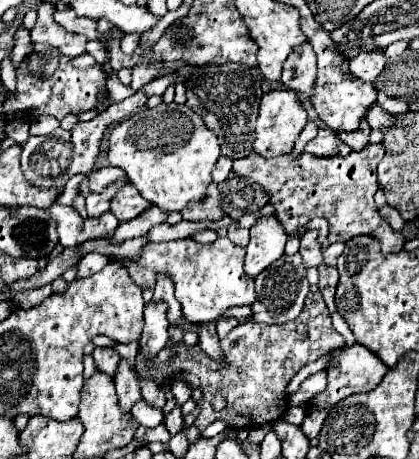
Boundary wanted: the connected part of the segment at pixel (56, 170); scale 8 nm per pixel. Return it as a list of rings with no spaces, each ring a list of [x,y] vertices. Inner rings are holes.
[[[139,90],[131,98],[125,98],[123,102],[117,102],[117,104],[109,106],[109,110],[97,114],[93,120],[77,122],[77,126],[73,126],[71,130],[57,128],[49,136],[29,136],[29,140],[23,144],[23,154],[21,154],[21,168],[23,168],[25,176],[37,188],[55,186],[61,192],[65,182],[73,174],[89,174],[93,170],[95,158],[99,154],[99,144],[101,144],[109,124],[119,124],[123,118],[127,118],[129,114],[143,108],[147,100],[149,100],[149,96]]]

